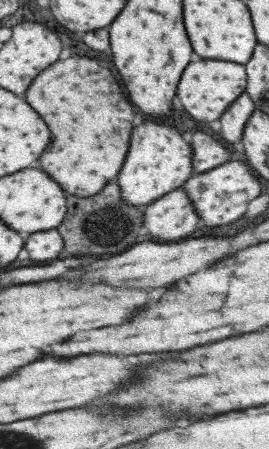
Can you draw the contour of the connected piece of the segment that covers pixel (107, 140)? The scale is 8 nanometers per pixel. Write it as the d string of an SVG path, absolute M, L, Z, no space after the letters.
M69 57L65 61L57 61L33 79L25 91L25 103L37 111L51 133L49 147L39 157L39 169L45 171L61 187L61 191L65 191L65 195L91 197L99 193L107 181L115 179L129 147L129 131L135 113L129 101L121 95L111 69L101 67L99 61L85 57Z

